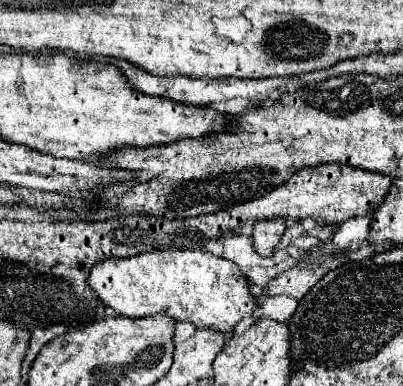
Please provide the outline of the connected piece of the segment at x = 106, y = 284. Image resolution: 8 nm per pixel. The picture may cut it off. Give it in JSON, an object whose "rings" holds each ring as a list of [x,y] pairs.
{"rings":[[[165,249],[125,259],[105,259],[91,267],[87,283],[103,305],[125,317],[167,313],[177,321],[189,321],[197,327],[213,327],[217,331],[231,331],[241,319],[251,317],[257,307],[239,267],[201,249]]]}

